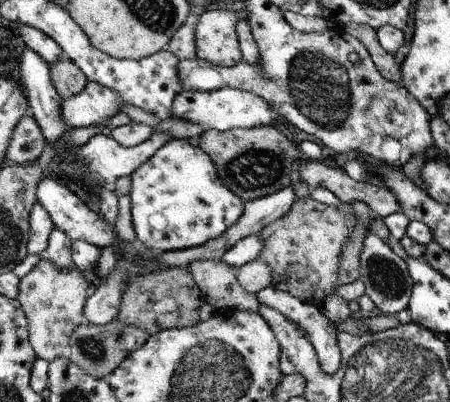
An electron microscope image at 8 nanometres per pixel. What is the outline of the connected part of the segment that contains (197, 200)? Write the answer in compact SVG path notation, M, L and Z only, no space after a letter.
M184 139L168 141L132 173L129 196L138 243L158 252L190 249L218 239L244 213L244 201L218 179L210 155Z

